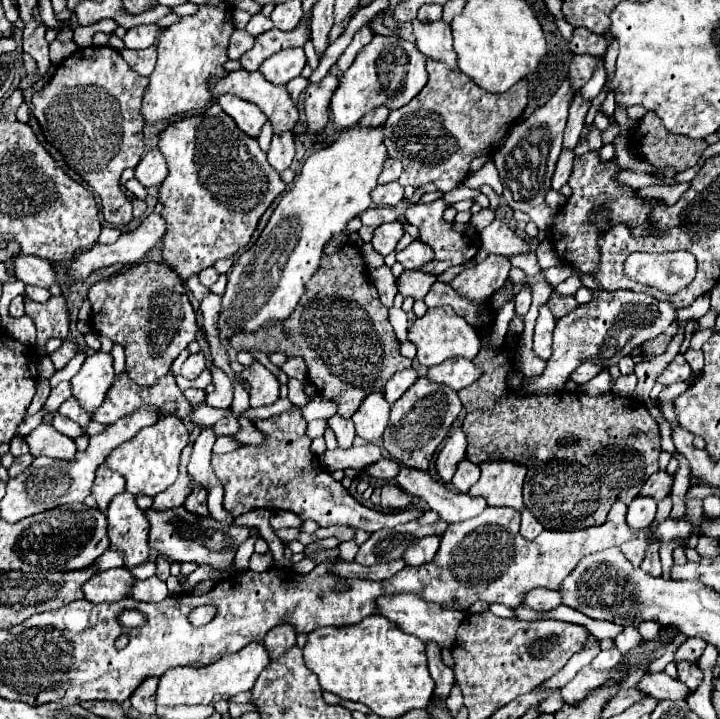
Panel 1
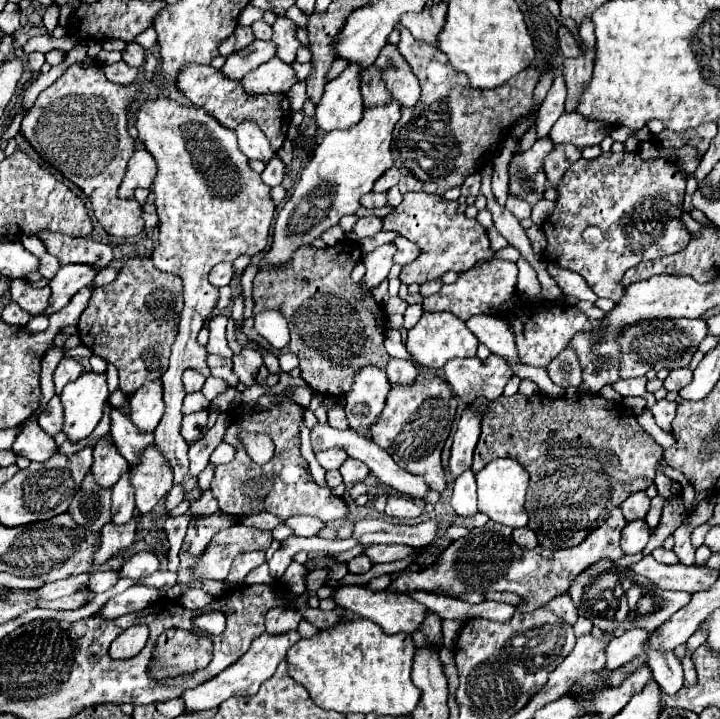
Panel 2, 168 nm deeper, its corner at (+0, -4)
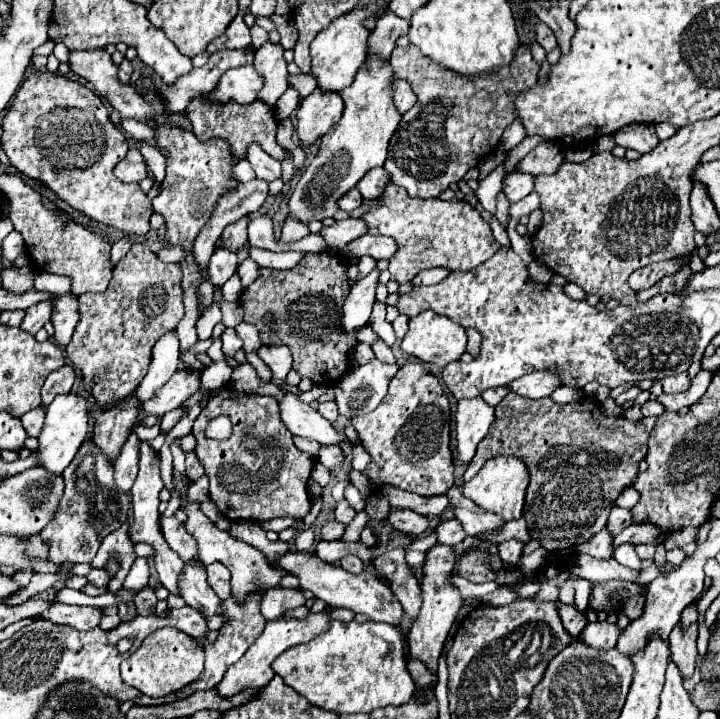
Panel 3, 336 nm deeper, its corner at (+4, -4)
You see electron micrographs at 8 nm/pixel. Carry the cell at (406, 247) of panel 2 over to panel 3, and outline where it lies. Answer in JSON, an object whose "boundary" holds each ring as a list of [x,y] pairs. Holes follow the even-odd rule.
{"boundary":[[[364,234],[356,240],[352,240],[350,244],[344,246],[344,254],[346,256],[372,256],[374,260],[380,258],[390,258],[396,252],[396,242],[388,236],[372,236],[372,234]]]}

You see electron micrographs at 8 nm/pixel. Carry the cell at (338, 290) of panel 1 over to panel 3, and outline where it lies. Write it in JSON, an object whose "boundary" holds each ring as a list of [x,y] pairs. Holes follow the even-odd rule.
{"boundary":[[[328,252],[306,254],[306,258],[292,270],[268,270],[260,268],[260,276],[254,284],[244,288],[240,304],[244,308],[244,322],[256,324],[260,340],[266,346],[284,344],[292,352],[292,368],[300,378],[308,378],[314,384],[332,386],[348,372],[348,352],[354,348],[356,334],[336,334],[336,322],[340,322],[340,306],[350,292],[346,278],[346,264]],[[272,312],[272,330],[264,322],[264,316]]]}

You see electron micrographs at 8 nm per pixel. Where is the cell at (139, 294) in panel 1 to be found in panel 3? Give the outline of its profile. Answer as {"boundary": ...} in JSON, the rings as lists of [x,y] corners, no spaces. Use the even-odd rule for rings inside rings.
{"boundary":[[[134,244],[128,254],[114,266],[114,276],[106,292],[102,294],[82,294],[80,302],[80,324],[74,330],[72,342],[66,346],[66,354],[74,368],[82,372],[82,386],[88,390],[98,406],[116,404],[136,390],[152,358],[152,346],[160,334],[174,330],[184,316],[182,304],[182,268],[178,264],[164,264],[156,252],[144,244]]]}

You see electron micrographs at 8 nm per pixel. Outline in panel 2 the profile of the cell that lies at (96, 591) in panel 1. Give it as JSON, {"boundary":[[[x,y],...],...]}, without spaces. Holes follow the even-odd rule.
{"boundary":[[[90,588],[86,590],[80,590],[72,596],[66,596],[66,598],[58,598],[58,600],[52,600],[52,602],[40,602],[40,608],[52,608],[52,610],[76,610],[80,606],[86,604],[88,596],[92,596],[94,592]]]}

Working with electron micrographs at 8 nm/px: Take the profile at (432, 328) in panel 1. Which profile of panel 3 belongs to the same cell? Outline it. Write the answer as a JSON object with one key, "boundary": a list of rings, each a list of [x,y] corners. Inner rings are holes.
{"boundary":[[[422,312],[410,318],[408,332],[402,338],[402,350],[422,362],[444,368],[460,360],[466,352],[466,330],[446,316]]]}

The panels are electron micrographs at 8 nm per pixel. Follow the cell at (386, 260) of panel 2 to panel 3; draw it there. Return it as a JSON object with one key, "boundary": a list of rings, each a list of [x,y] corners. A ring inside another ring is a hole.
{"boundary":[[[374,268],[364,280],[360,280],[358,284],[352,286],[348,298],[344,300],[342,306],[342,320],[340,320],[340,328],[342,332],[350,334],[354,330],[360,330],[362,326],[368,324],[372,306],[376,302],[374,290],[378,284],[378,268]]]}

